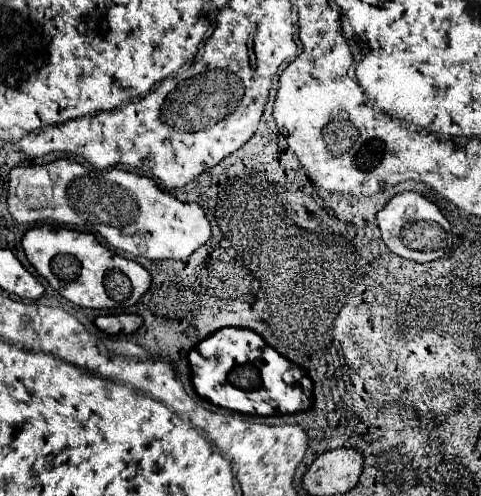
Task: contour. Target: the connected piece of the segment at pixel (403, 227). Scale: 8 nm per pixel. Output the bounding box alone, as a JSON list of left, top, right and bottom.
[377,191,449,263]

